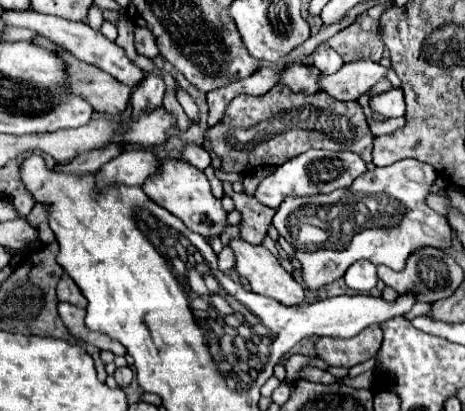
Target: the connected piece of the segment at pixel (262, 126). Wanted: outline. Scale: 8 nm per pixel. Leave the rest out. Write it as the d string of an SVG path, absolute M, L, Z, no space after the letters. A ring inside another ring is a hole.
M275 86L263 96L237 96L227 106L223 120L207 128L203 138L211 142L211 150L221 158L223 172L245 172L245 168L251 170L267 162L279 166L311 148L351 150L369 162L373 148L373 136L359 102L339 102L327 92L289 94L283 86ZM277 126L283 126L283 132Z

